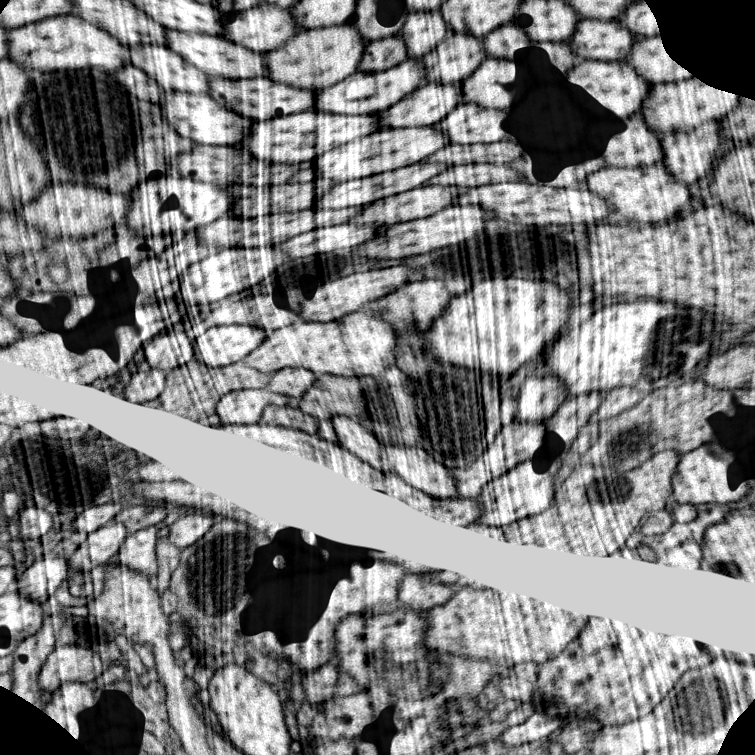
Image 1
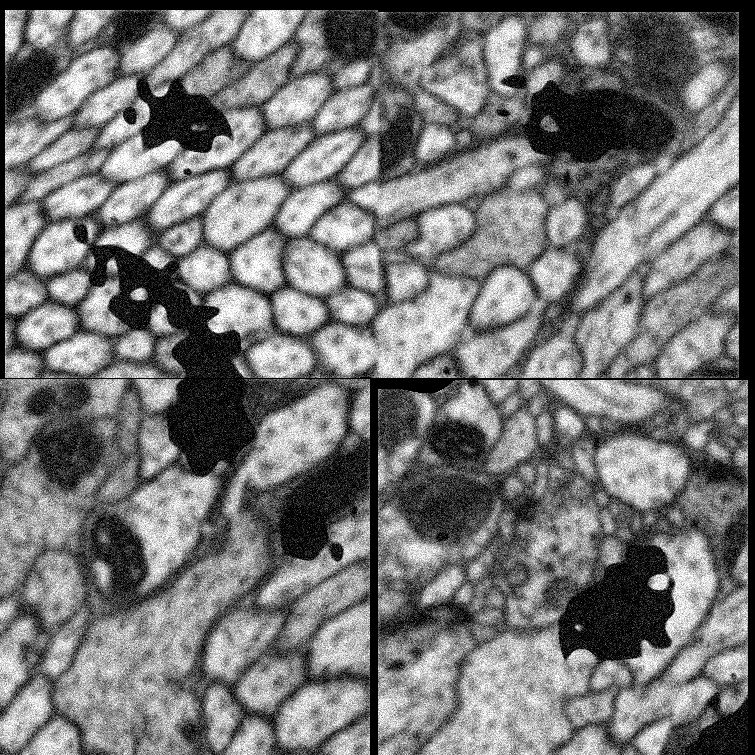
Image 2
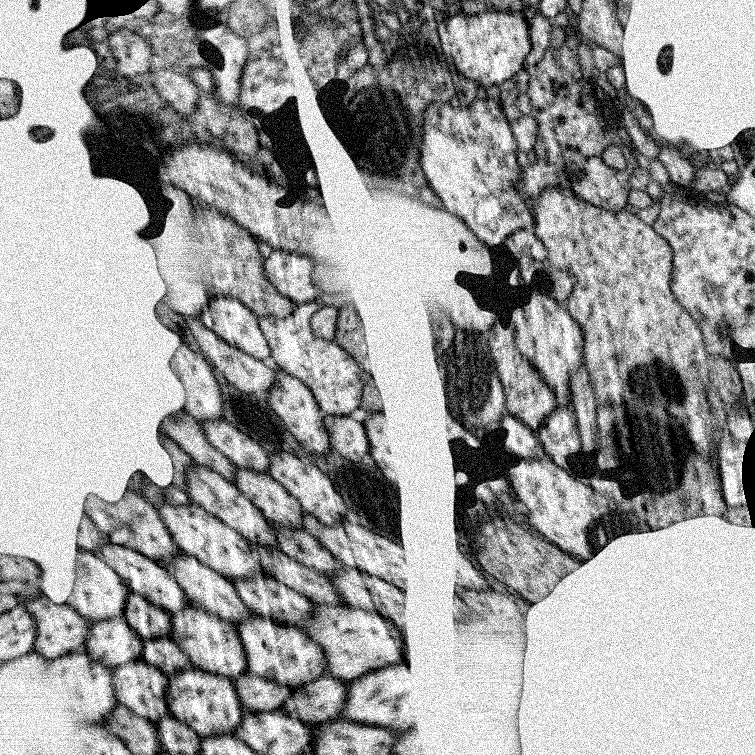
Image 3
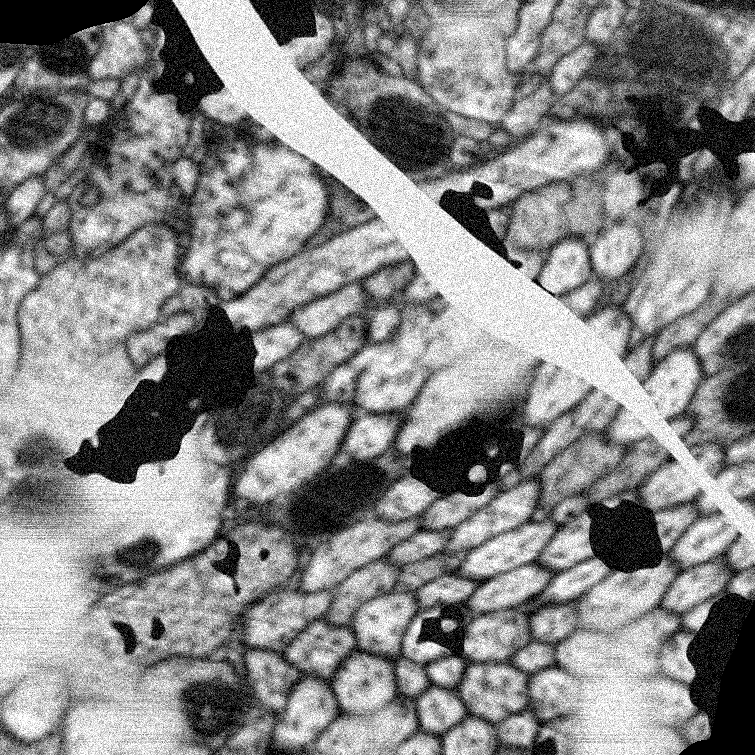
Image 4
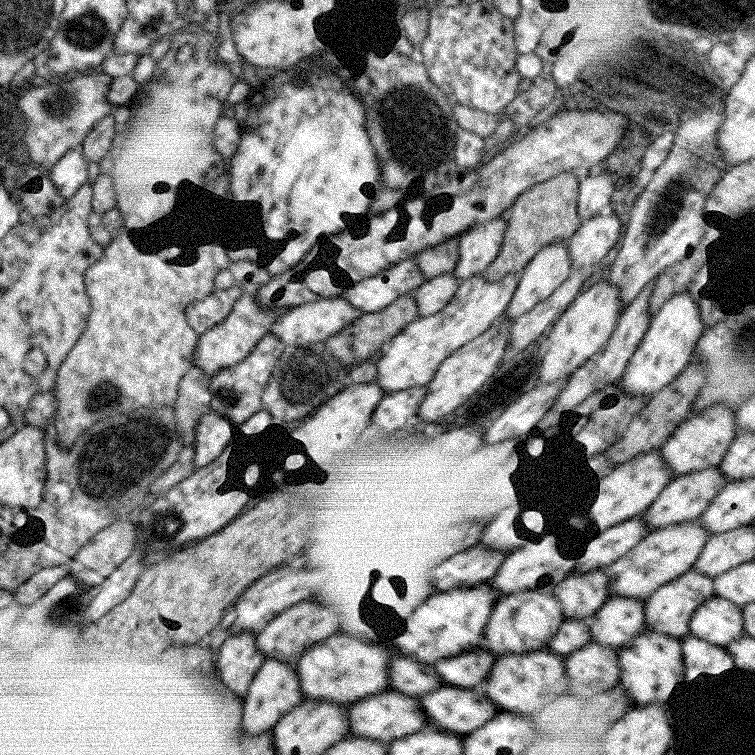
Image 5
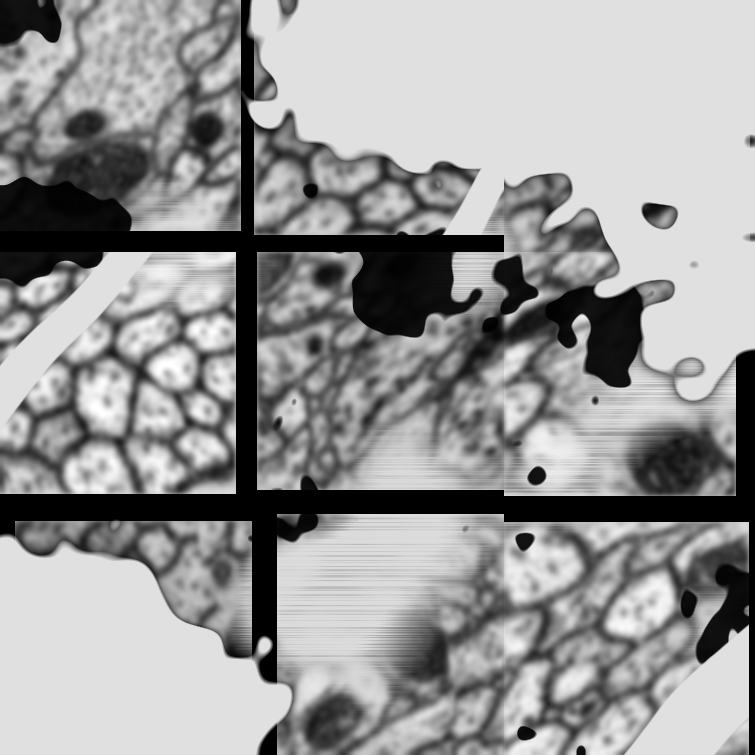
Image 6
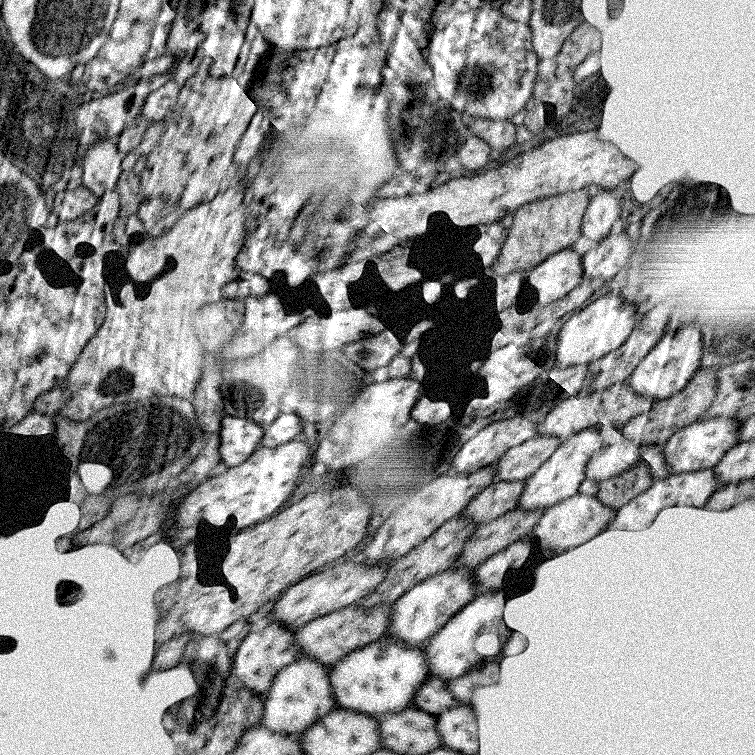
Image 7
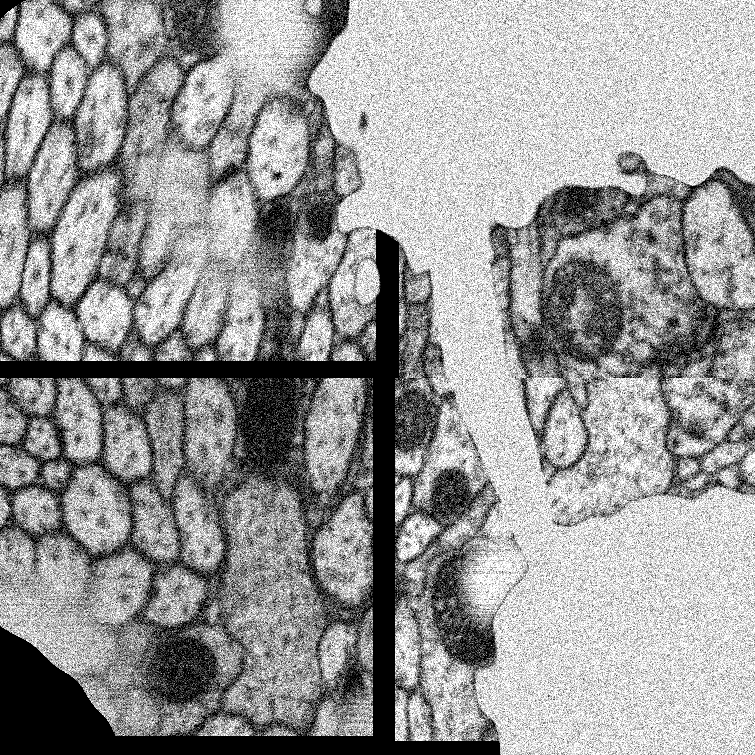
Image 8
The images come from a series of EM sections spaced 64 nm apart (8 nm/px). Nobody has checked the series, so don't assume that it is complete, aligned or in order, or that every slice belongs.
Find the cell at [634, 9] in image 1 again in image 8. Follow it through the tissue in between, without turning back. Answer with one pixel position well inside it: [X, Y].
[12, 549]

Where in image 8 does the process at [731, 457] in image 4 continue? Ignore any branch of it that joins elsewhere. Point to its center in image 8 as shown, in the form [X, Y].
[87, 37]

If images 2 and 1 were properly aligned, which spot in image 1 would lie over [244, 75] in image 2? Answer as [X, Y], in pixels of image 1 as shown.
[224, 181]

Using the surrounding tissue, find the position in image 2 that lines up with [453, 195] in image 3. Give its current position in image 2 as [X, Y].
[689, 623]

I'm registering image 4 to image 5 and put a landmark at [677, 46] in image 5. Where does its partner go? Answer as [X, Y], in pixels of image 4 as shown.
[691, 25]

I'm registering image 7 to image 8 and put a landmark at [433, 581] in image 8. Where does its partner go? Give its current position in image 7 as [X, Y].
[188, 455]

